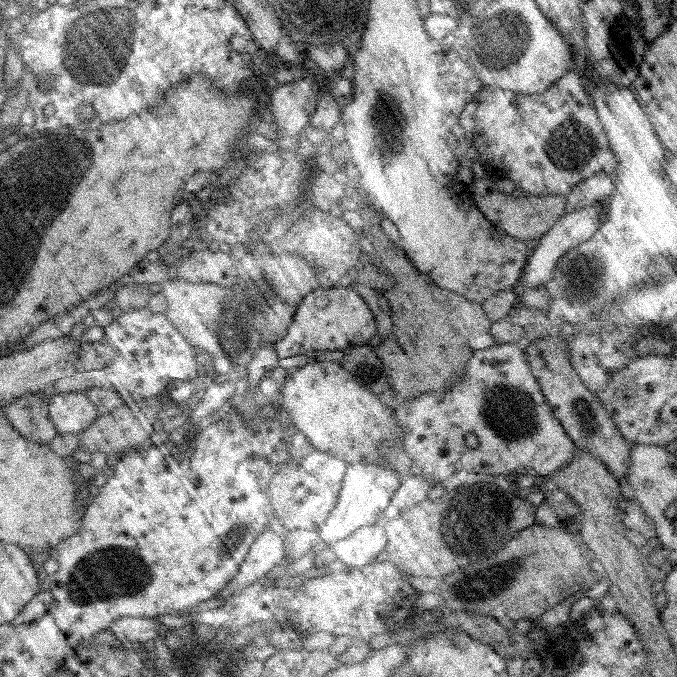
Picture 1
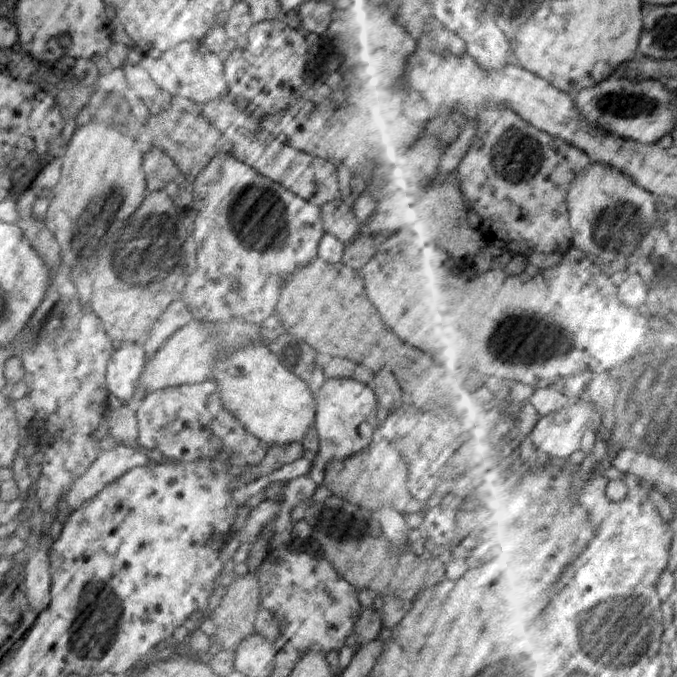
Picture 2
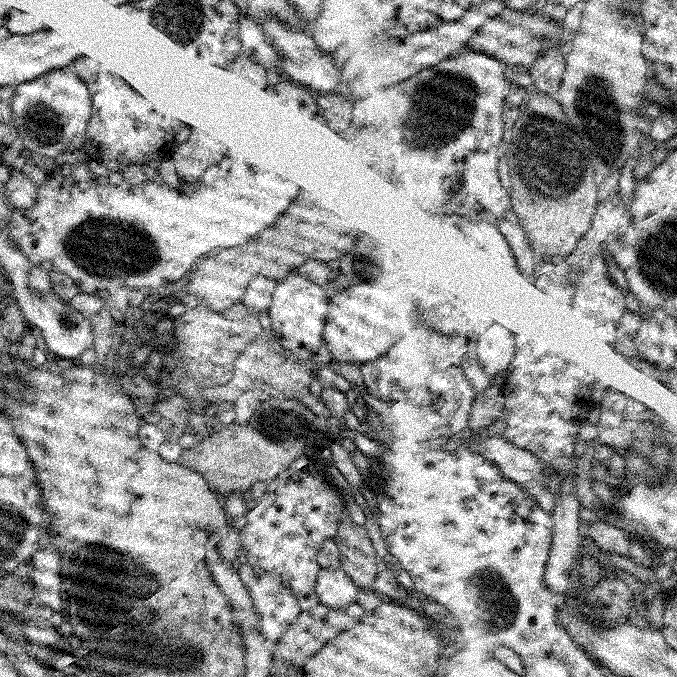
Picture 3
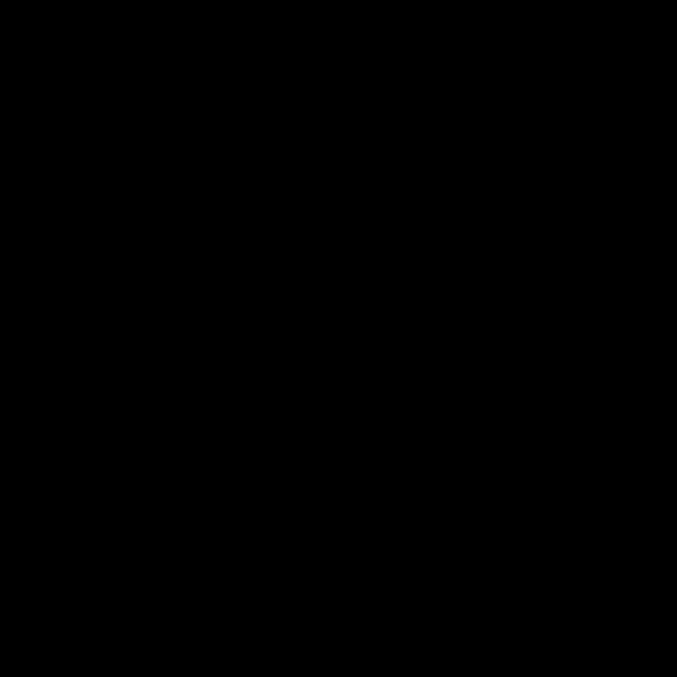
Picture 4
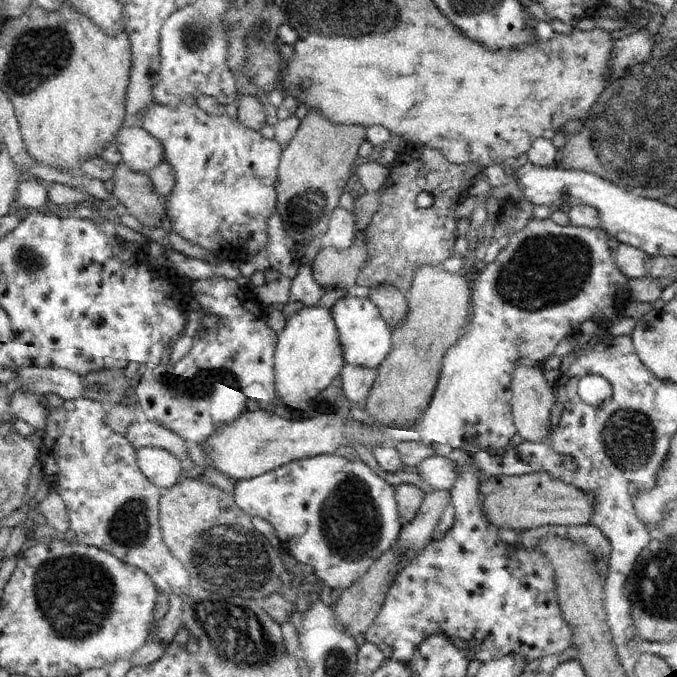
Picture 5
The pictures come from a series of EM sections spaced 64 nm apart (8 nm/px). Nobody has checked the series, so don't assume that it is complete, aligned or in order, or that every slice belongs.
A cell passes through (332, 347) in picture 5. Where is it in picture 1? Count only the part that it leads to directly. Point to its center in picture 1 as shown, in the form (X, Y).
(337, 415)

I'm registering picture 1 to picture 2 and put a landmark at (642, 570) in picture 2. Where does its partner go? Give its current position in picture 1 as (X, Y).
(157, 20)

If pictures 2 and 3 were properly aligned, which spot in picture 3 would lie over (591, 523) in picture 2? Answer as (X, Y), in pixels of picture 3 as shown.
(25, 423)

